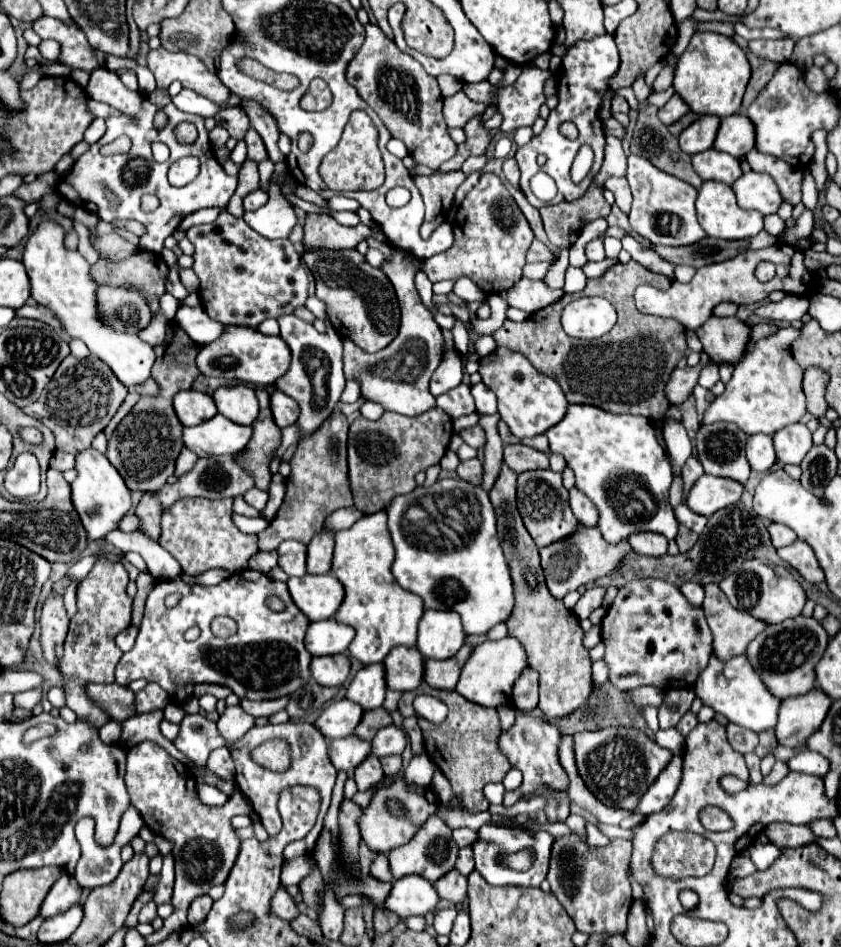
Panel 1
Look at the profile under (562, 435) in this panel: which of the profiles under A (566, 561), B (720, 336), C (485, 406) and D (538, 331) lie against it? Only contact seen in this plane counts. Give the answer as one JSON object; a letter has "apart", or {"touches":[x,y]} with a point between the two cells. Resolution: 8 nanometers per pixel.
{"A":{"touches":[606,539]},"B":"apart","C":"apart","D":{"touches":[613,412]}}

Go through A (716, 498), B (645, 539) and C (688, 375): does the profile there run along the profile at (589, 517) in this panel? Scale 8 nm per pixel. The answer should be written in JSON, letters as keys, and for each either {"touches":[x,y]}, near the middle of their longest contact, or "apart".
{"A":"apart","B":"apart","C":"apart"}

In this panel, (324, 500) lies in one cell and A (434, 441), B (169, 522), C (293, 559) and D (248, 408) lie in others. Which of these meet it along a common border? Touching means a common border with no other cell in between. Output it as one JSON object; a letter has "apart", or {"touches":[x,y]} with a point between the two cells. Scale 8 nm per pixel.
{"A":{"touches":[348,467]},"B":{"touches":[257,543]},"C":{"touches":[291,539]},"D":"apart"}

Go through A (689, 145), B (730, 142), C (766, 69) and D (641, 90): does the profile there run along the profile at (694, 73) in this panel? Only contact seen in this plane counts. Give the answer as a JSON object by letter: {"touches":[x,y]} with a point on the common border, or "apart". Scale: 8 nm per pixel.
{"A":{"touches":[711,114]},"B":{"touches":[729,115]},"C":{"touches":[747,82]},"D":"apart"}

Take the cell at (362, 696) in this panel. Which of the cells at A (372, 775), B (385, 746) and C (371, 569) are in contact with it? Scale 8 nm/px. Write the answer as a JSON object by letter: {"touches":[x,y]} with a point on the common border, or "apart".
{"A":"apart","B":"apart","C":{"touches":[372,662]}}

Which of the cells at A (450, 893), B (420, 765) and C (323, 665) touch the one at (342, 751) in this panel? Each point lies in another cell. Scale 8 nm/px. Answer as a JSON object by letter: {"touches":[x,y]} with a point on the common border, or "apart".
{"A":"apart","B":"apart","C":"apart"}

